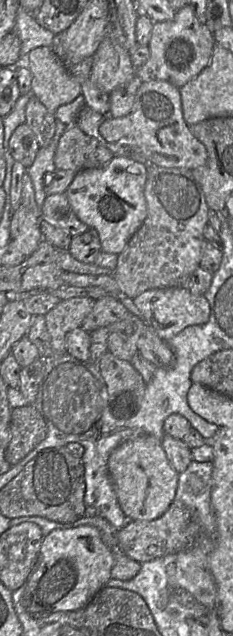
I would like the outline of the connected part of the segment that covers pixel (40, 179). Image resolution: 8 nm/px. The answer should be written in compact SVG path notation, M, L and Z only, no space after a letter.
M57 121L55 133L50 143L39 150L34 162L27 168L27 174L34 187L36 203L40 208L47 196L44 191L44 177L47 173L53 173L57 170L54 164L54 155L58 141L66 128L65 124Z

